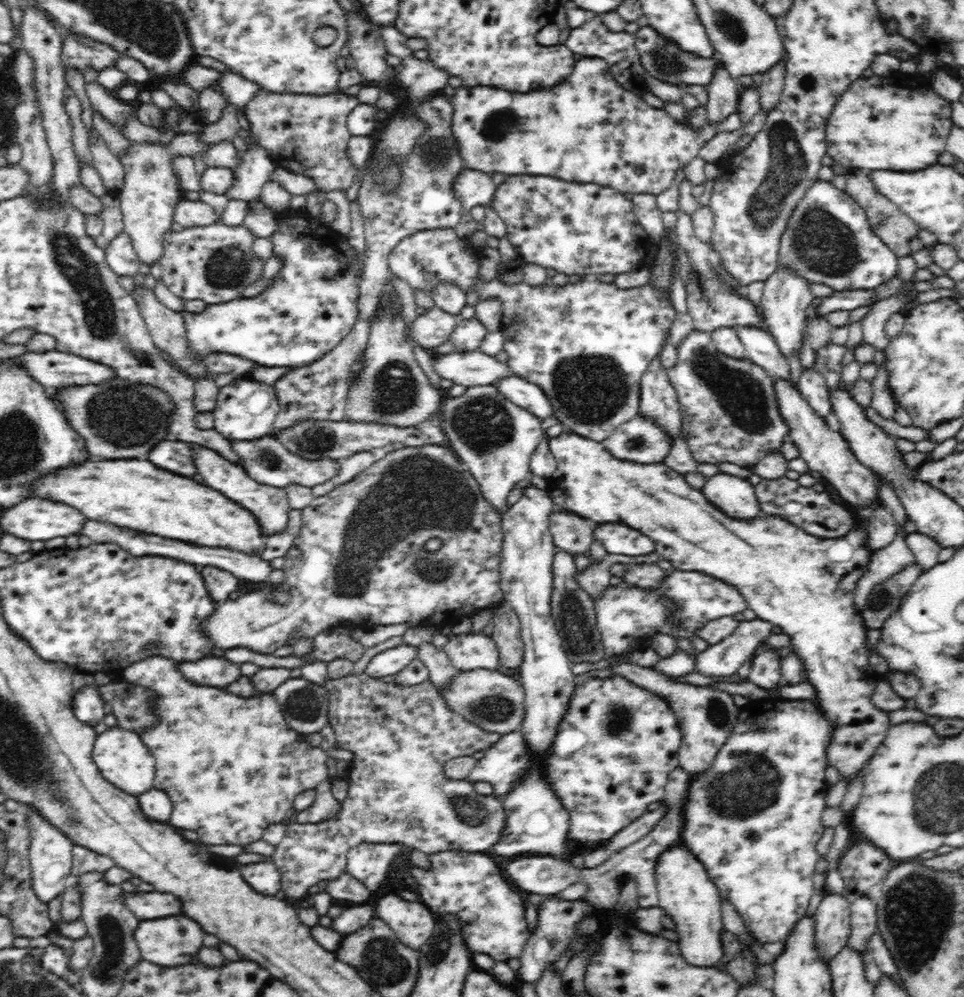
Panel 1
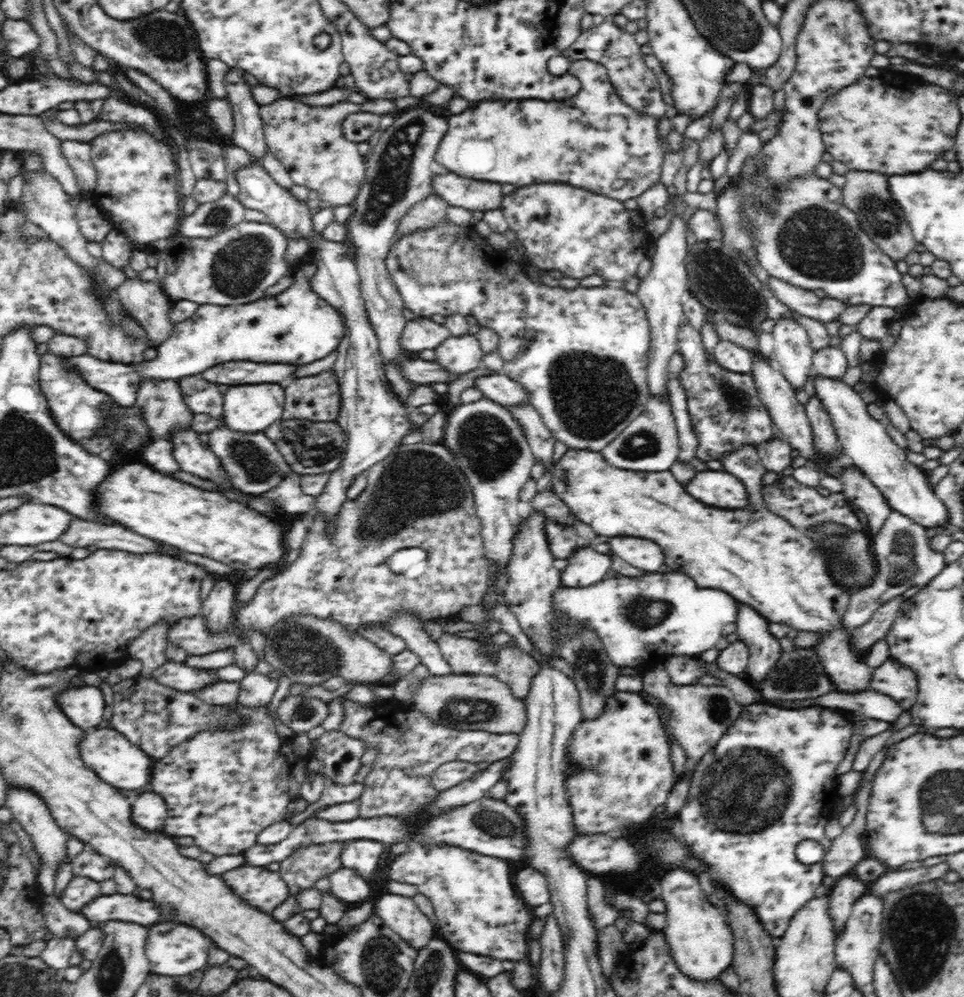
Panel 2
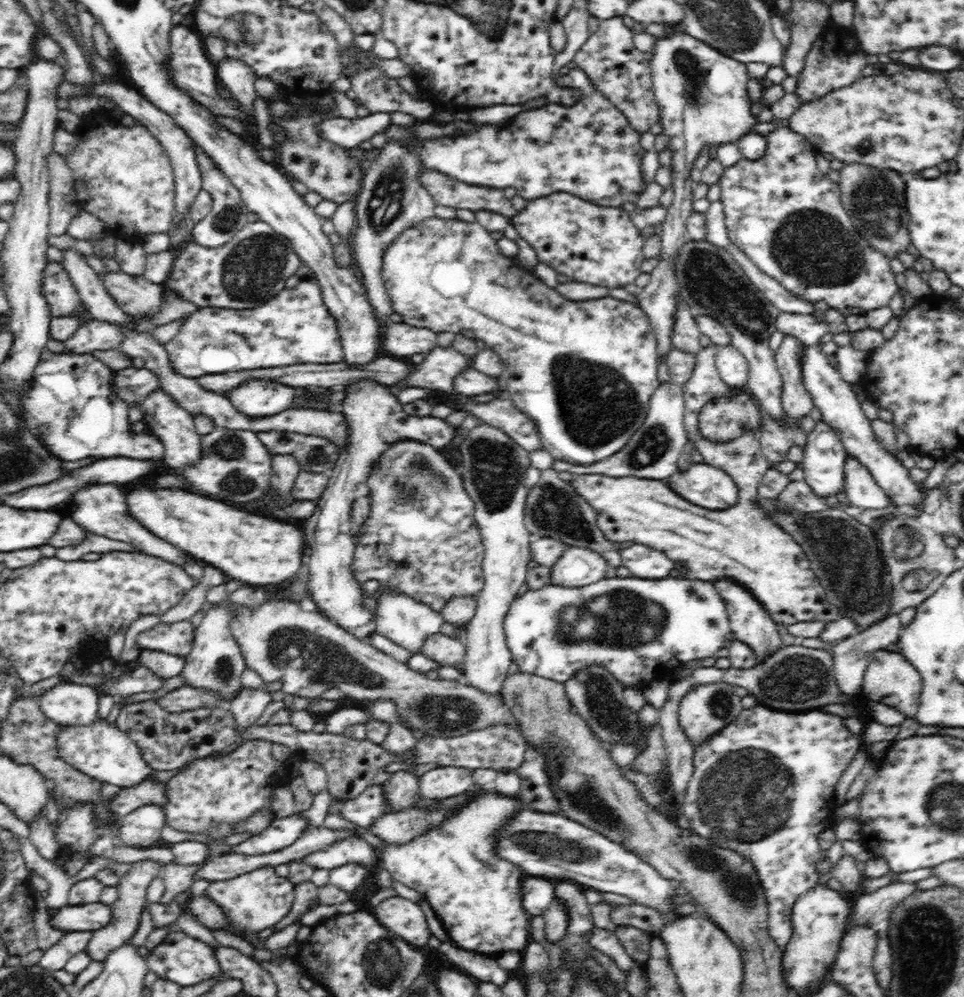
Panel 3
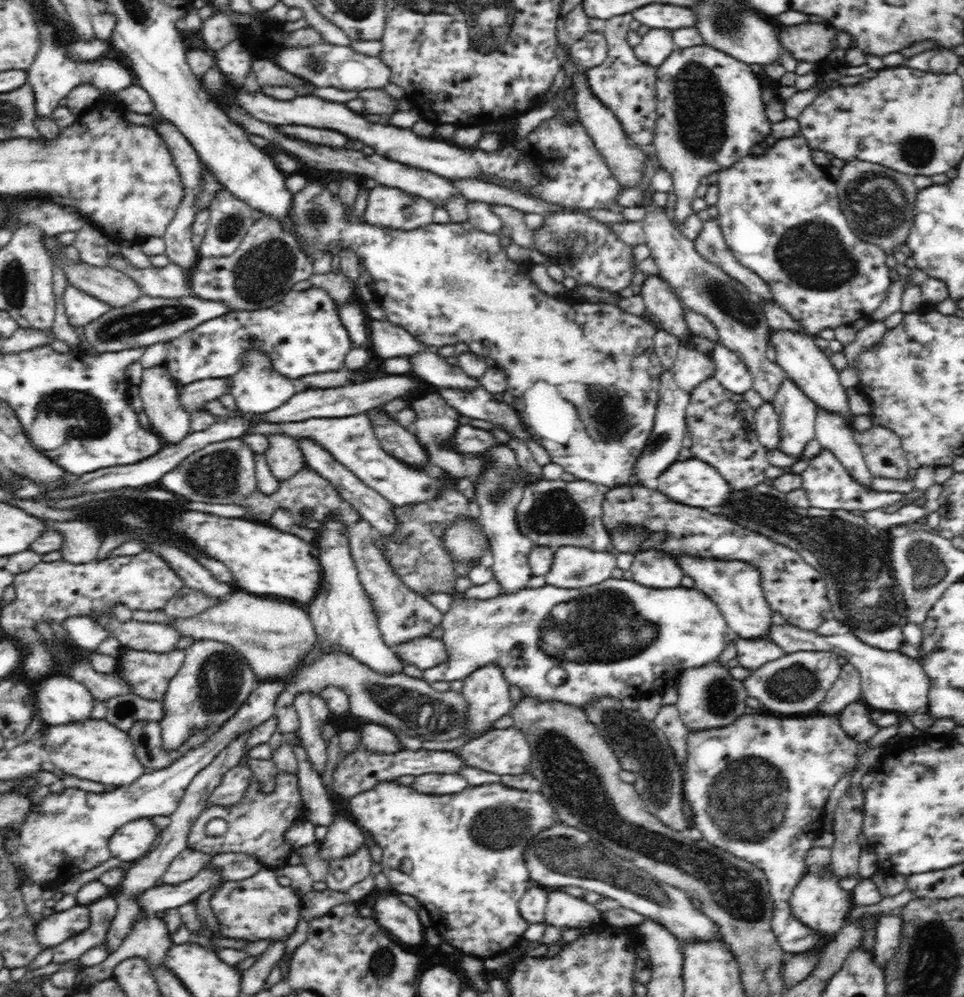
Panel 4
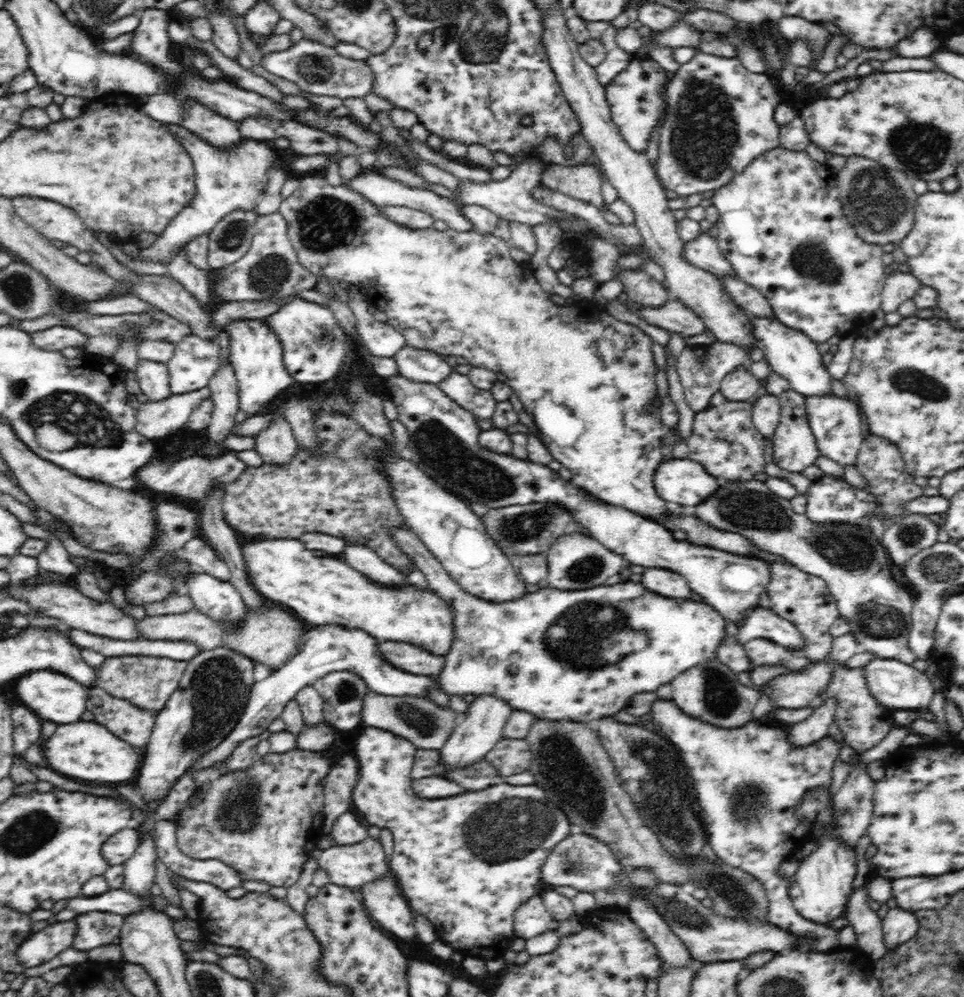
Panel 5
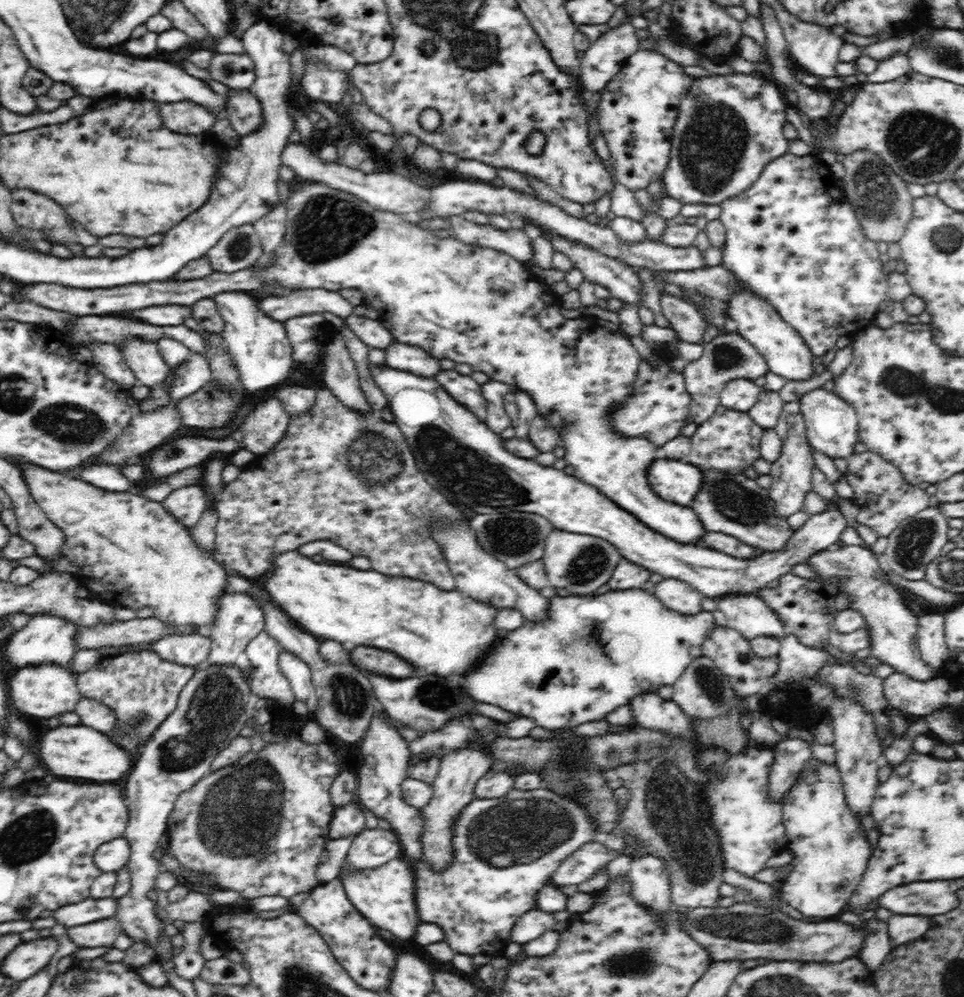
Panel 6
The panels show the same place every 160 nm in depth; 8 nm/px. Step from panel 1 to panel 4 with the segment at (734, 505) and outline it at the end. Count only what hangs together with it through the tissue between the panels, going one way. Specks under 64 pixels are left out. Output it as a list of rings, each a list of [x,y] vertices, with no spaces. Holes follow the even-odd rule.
[[[694,456],[692,460],[674,462],[670,470],[665,470],[656,480],[662,494],[668,498],[690,498],[674,502],[698,508],[722,506],[732,492],[731,485],[716,468]]]

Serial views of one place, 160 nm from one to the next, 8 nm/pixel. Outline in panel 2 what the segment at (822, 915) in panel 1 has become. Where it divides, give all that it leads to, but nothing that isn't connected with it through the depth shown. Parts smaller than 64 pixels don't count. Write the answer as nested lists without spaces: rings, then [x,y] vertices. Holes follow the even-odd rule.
[[[852,872],[837,878],[828,891],[828,912],[834,919],[834,929],[837,934],[843,929],[848,920],[854,903],[864,894],[868,893],[869,885],[852,875]]]

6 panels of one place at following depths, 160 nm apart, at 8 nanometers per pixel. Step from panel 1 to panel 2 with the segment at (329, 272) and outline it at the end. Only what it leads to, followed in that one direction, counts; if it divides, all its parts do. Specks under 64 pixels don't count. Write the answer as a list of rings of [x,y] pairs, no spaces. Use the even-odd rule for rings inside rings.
[[[308,251],[302,259],[299,260],[298,267],[296,270],[291,272],[291,275],[294,279],[293,284],[284,292],[274,295],[273,297],[262,297],[260,300],[254,300],[254,302],[250,302],[248,304],[241,305],[232,305],[229,307],[218,305],[199,305],[196,309],[196,312],[190,316],[190,318],[186,318],[186,320],[182,320],[182,322],[176,324],[174,330],[170,333],[170,336],[161,344],[156,347],[157,356],[149,361],[144,361],[138,363],[137,365],[127,365],[122,363],[115,363],[112,361],[103,361],[99,358],[96,358],[90,354],[82,355],[82,356],[70,356],[70,358],[62,357],[62,359],[66,359],[66,363],[70,363],[78,373],[80,373],[80,377],[84,378],[84,381],[88,383],[92,388],[96,390],[105,392],[110,395],[115,402],[121,404],[122,406],[135,406],[136,404],[136,396],[138,396],[138,384],[140,384],[140,380],[181,380],[182,378],[192,378],[194,375],[199,375],[212,368],[212,366],[216,366],[218,364],[222,364],[224,362],[230,361],[250,361],[255,363],[270,363],[270,364],[289,364],[289,365],[302,365],[302,364],[310,364],[311,362],[316,362],[316,360],[322,360],[322,358],[326,358],[328,354],[332,354],[336,348],[338,348],[338,344],[341,341],[341,338],[344,336],[345,324],[344,319],[340,312],[337,311],[336,308],[330,306],[325,300],[322,300],[318,294],[314,292],[311,288],[311,278],[314,276],[315,271],[317,270],[317,266],[315,265],[315,261],[313,258],[313,251]]]

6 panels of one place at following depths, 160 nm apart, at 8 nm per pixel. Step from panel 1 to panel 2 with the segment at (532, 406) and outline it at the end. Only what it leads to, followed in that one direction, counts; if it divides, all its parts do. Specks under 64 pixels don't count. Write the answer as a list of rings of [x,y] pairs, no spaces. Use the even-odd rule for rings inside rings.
[[[504,371],[477,377],[472,383],[483,396],[504,406],[530,405],[521,384],[505,375]]]

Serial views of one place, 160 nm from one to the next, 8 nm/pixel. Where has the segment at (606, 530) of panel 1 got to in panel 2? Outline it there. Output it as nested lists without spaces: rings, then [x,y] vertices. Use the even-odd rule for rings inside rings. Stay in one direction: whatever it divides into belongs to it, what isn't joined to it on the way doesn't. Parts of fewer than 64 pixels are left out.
[[[612,536],[610,539],[611,555],[631,564],[637,570],[658,573],[664,564],[664,552],[658,544],[632,536]]]

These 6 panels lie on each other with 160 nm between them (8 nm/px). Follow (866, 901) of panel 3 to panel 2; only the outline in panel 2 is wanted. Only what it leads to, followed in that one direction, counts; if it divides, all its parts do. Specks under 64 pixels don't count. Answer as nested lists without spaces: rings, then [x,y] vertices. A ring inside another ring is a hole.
[[[945,862],[936,864],[936,866],[923,865],[917,869],[903,871],[889,869],[888,872],[869,885],[868,893],[883,899],[886,892],[890,894],[894,890],[902,890],[902,888],[908,888],[908,886],[942,878],[948,870],[948,865]]]

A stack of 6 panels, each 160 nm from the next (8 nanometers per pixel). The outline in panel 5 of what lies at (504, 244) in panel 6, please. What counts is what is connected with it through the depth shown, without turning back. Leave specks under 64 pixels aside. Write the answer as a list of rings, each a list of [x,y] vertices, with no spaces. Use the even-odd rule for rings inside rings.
[[[372,172],[372,173],[358,173],[354,178],[349,180],[350,189],[361,194],[364,198],[367,198],[377,207],[380,206],[407,206],[414,210],[420,210],[426,212],[430,216],[434,217],[434,220],[442,220],[446,222],[448,228],[455,230],[456,232],[466,232],[466,230],[474,230],[474,225],[466,219],[464,213],[458,209],[458,206],[454,205],[450,199],[440,196],[427,189],[418,189],[406,185],[402,182],[398,182],[394,179],[388,178],[384,173]]]

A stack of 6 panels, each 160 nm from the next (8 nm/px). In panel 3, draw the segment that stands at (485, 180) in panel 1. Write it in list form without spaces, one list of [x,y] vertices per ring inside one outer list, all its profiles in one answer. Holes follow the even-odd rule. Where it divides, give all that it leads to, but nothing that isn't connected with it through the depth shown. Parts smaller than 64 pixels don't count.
[[[422,171],[421,184],[440,206],[454,209],[485,210],[514,218],[517,210],[500,188],[463,183],[438,171]]]

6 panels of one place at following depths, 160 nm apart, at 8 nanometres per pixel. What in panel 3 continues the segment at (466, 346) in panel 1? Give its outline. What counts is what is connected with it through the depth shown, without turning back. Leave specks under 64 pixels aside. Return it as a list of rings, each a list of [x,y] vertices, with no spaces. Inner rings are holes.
[[[453,346],[433,348],[425,355],[425,359],[414,366],[413,371],[403,381],[387,386],[397,394],[404,388],[428,388],[453,394],[455,402],[464,405],[468,398],[454,388],[454,378],[465,368],[472,367],[473,358],[460,354]]]

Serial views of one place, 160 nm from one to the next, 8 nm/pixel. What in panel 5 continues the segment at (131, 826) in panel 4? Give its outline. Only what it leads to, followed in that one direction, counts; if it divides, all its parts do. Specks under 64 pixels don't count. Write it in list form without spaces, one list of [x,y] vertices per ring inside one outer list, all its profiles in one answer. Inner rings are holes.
[[[131,826],[116,832],[102,845],[101,855],[109,866],[122,865],[137,849],[141,839],[138,827]]]

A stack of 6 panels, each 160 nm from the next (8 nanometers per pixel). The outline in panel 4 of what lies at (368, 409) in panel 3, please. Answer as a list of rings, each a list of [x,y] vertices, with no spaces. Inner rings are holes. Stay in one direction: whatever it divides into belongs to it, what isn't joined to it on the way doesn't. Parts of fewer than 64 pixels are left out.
[[[460,424],[458,430],[454,432],[448,447],[452,447],[454,451],[459,453],[470,452],[470,454],[478,455],[480,452],[484,452],[484,450],[490,450],[494,444],[499,444],[499,442],[490,431],[470,424]],[[331,515],[331,518],[322,524],[324,529],[317,533],[316,538],[320,549],[317,560],[322,566],[322,586],[318,588],[314,600],[305,607],[312,619],[314,631],[318,635],[318,645],[321,648],[328,648],[330,644],[337,646],[337,650],[349,654],[378,674],[402,672],[402,661],[382,638],[369,594],[360,582],[347,537],[349,528],[342,525],[336,515]]]

